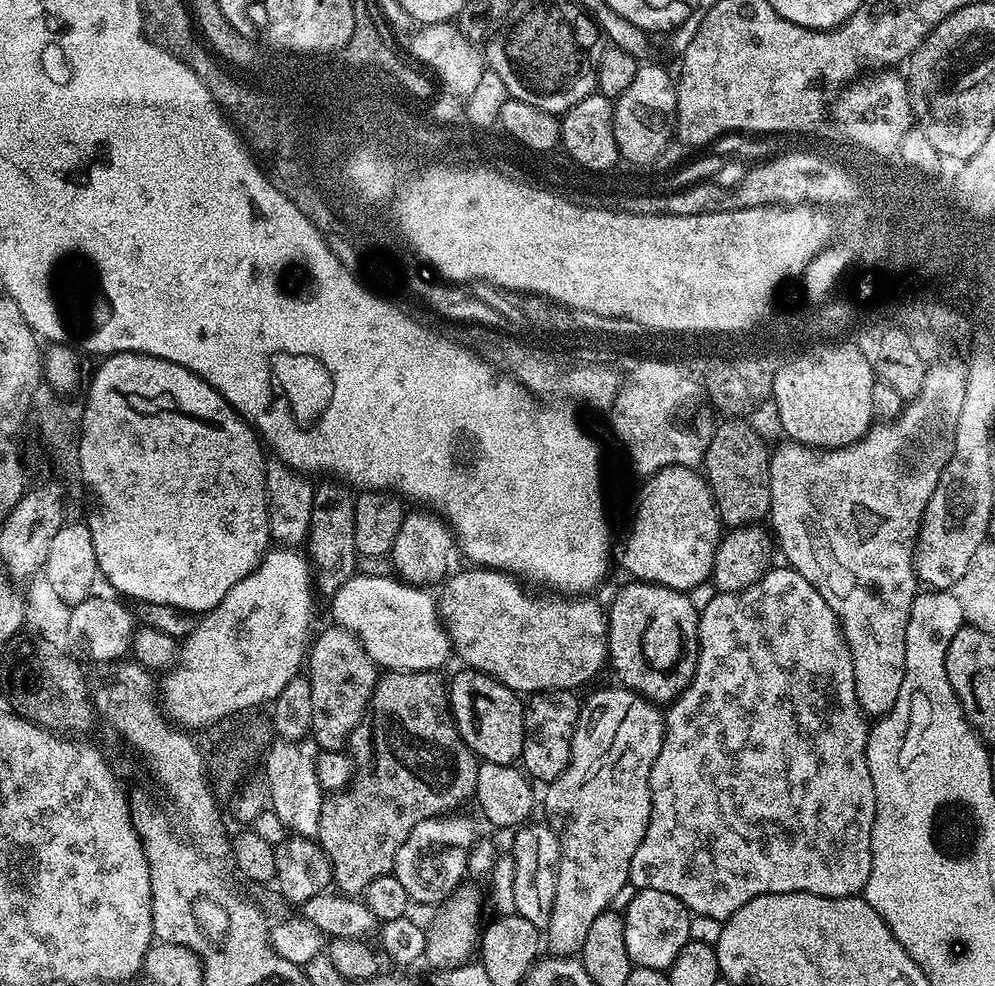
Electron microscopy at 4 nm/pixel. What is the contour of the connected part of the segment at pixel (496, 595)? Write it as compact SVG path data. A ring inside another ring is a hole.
M469 566L465 572L456 570L443 581L438 592L438 607L440 618L444 622L444 627L448 630L449 639L455 655L461 656L465 660L469 669L485 672L487 676L492 676L500 684L505 684L511 692L517 694L535 694L537 692L563 692L565 690L580 690L583 684L588 684L603 668L609 663L608 658L608 618L605 609L599 608L588 598L573 598L568 594L552 594L556 596L535 596L532 592L527 592L523 588L525 585L519 579L513 578L509 573L499 571L495 568L485 568L483 566Z

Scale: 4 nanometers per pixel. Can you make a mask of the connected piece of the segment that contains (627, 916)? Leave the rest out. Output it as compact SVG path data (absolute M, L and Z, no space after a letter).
M641 888L631 893L632 901L628 909L623 909L624 933L626 934L626 950L630 954L633 965L637 968L659 968L667 970L678 958L678 950L693 939L693 913L674 894L666 894L666 890L650 890Z

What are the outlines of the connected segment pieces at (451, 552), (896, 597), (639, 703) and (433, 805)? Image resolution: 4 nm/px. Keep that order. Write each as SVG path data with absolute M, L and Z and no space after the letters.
M424 506L417 508L420 508L417 512L405 511L402 530L398 530L398 538L394 538L394 546L390 553L392 565L399 579L407 583L417 586L432 586L428 584L436 583L439 585L457 567L456 537L443 515Z
M953 373L948 377L950 386L933 387L923 398L912 398L905 403L903 412L893 423L873 423L868 432L860 440L848 444L845 448L812 448L808 444L797 444L795 442L777 443L771 449L768 457L768 469L770 470L770 498L772 499L772 520L771 531L774 533L774 540L780 543L784 556L790 567L822 598L826 598L826 606L834 610L836 620L840 624L840 633L844 635L844 641L848 643L850 658L854 662L854 690L858 694L860 709L869 717L879 718L889 712L898 698L898 690L902 690L902 678L906 668L906 626L910 616L912 599L918 595L918 581L916 578L916 565L914 553L916 550L916 535L920 529L920 519L926 510L926 502L930 502L930 494L934 494L934 486L940 481L940 471L946 466L946 462L954 451L954 434L958 426L958 414L962 410L962 398L964 397L964 377L960 373Z
M615 686L616 688L604 688L601 692L596 692L587 701L586 699L580 706L580 717L576 723L576 729L572 735L572 758L569 760L566 770L556 780L551 781L547 785L548 788L544 792L544 812L546 823L556 837L560 839L560 868L556 872L556 893L554 894L554 910L550 914L550 922L546 929L546 944L552 947L551 951L558 956L575 957L582 950L582 946L586 942L586 934L590 931L590 925L593 924L594 918L598 918L598 914L609 911L613 907L612 899L619 894L625 887L630 884L632 875L632 859L634 858L634 850L638 850L638 846L644 837L646 826L650 822L650 814L652 813L652 795L650 794L650 770L654 766L654 758L658 758L658 750L662 750L662 742L664 741L664 718L665 713L653 701L648 700L645 696L639 696L637 692L632 692L623 686Z
M388 670L376 681L376 688L372 691L372 702L370 705L370 720L372 716L372 760L376 765L372 768L372 776L365 780L357 779L347 790L341 790L325 795L322 802L322 810L318 818L318 834L315 839L320 848L328 856L328 865L332 870L331 879L337 884L339 891L345 896L359 897L374 882L374 878L382 878L389 875L396 867L396 852L406 842L410 830L418 826L418 822L426 822L434 816L443 816L451 813L463 800L471 801L475 797L475 780L478 765L478 757L466 746L466 742L460 737L452 722L448 706L448 695L446 693L445 681L440 681L435 671L431 672L397 672Z

